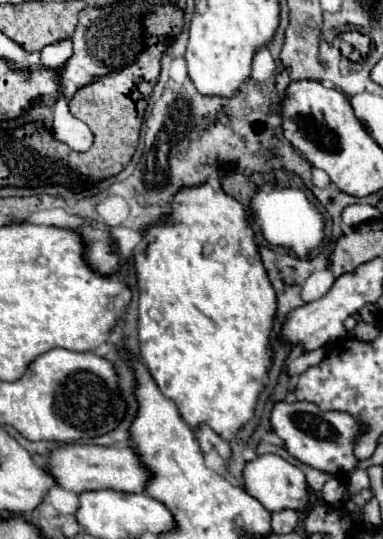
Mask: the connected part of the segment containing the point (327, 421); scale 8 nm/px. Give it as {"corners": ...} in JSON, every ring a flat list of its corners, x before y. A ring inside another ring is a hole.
{"corners":[[279,401,271,411,271,429,279,439,283,439,289,455,299,459,301,463,311,465,319,471,335,473,339,477,351,475,355,471,357,459,353,455,353,439,359,433,359,423,351,415,339,411,325,413,317,405,307,401]]}

